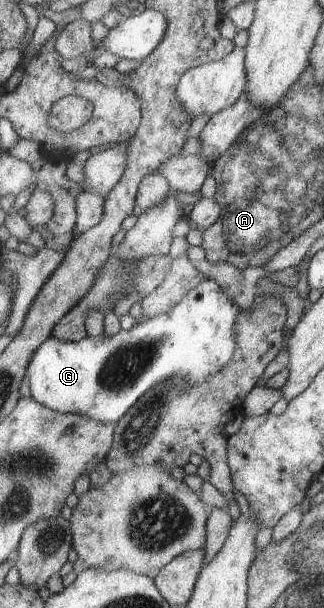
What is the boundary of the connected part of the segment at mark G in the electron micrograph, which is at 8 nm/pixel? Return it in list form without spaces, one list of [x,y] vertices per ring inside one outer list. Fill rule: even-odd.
[[[214,280],[203,281],[182,302],[168,313],[140,321],[130,330],[122,330],[114,337],[106,334],[86,336],[77,342],[60,341],[51,337],[32,357],[28,368],[30,394],[41,404],[60,413],[85,415],[100,423],[118,423],[120,419],[146,395],[154,385],[164,379],[182,375],[190,383],[206,383],[212,375],[218,375],[235,358],[239,344],[236,343],[236,323],[240,307]]]

